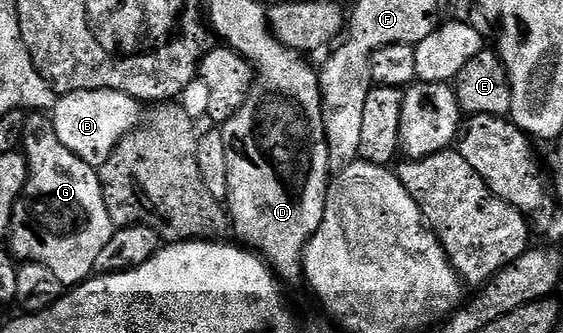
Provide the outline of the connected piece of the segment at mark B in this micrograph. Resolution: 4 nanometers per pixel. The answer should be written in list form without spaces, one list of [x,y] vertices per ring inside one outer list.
[[[83,90],[82,92],[66,92],[54,103],[51,119],[55,126],[55,134],[59,134],[59,142],[71,150],[83,162],[100,166],[111,158],[111,154],[119,146],[119,142],[129,132],[134,132],[143,120],[142,101],[115,90]]]

